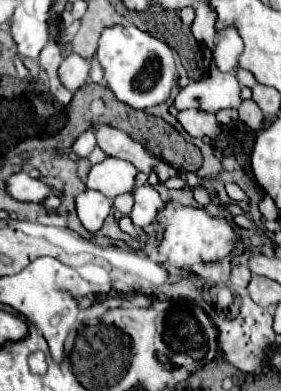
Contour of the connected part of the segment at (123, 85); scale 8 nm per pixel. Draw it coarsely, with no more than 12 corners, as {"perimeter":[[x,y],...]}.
{"perimeter":[[134,25],[104,29],[96,57],[116,99],[166,101],[174,51]]}

